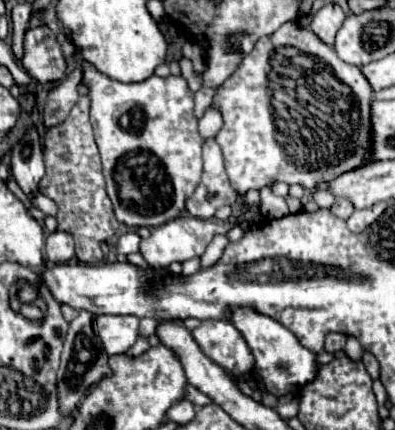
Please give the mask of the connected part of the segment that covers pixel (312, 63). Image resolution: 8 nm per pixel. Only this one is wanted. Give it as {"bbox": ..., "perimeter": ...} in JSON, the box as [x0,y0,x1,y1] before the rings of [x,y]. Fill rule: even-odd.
{"bbox":[211,21,373,197],"perimeter":[[[289,21],[273,35],[257,39],[253,51],[241,57],[237,71],[215,89],[211,101],[211,107],[223,115],[223,127],[215,141],[223,151],[231,187],[241,197],[249,189],[259,191],[275,181],[315,189],[317,183],[333,181],[341,173],[369,163],[373,143],[371,97],[373,89],[361,67],[341,61],[333,47],[321,43],[299,21]],[[271,71],[283,73],[283,79],[291,81],[279,85],[283,87],[283,105],[275,103]]]}

